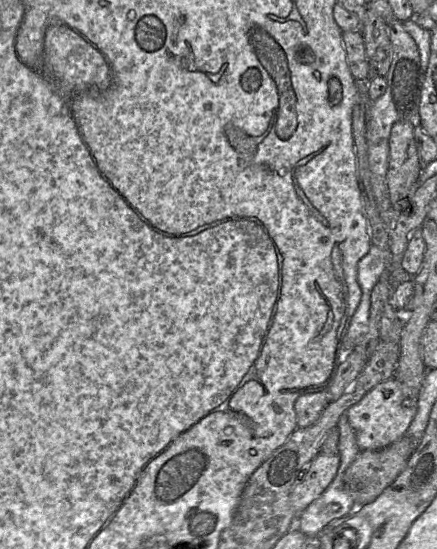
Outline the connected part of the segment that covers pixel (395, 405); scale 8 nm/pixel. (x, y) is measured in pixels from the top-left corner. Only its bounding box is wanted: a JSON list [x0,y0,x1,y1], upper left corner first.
[345,377,417,451]

